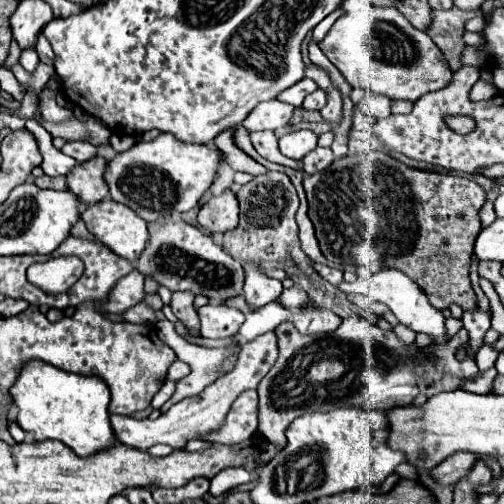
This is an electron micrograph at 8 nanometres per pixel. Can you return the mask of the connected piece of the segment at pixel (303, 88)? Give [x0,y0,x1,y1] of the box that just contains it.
[279,78,317,108]

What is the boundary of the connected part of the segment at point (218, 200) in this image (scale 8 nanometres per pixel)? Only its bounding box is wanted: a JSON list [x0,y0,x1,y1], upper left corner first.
[197,190,239,234]

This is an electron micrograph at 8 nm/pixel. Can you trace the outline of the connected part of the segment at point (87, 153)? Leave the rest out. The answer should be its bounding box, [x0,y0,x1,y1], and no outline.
[63,142,97,162]

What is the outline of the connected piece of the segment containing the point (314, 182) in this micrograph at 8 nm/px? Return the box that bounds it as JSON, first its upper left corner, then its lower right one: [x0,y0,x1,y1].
[303,150,487,310]

